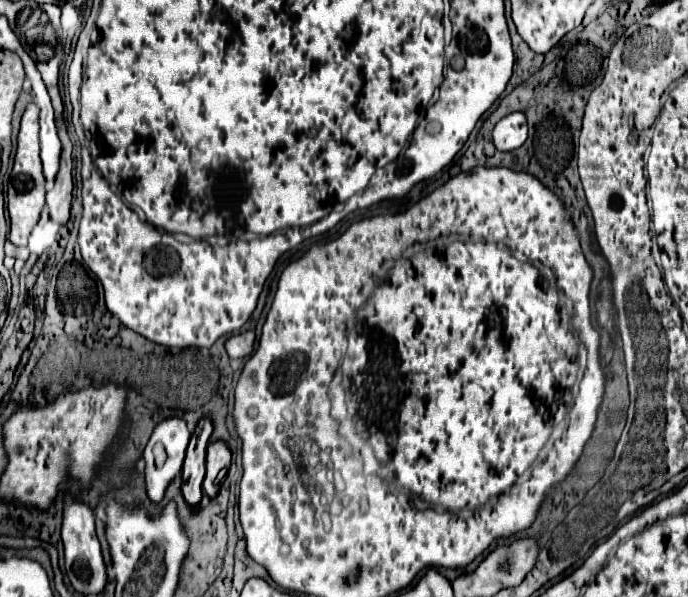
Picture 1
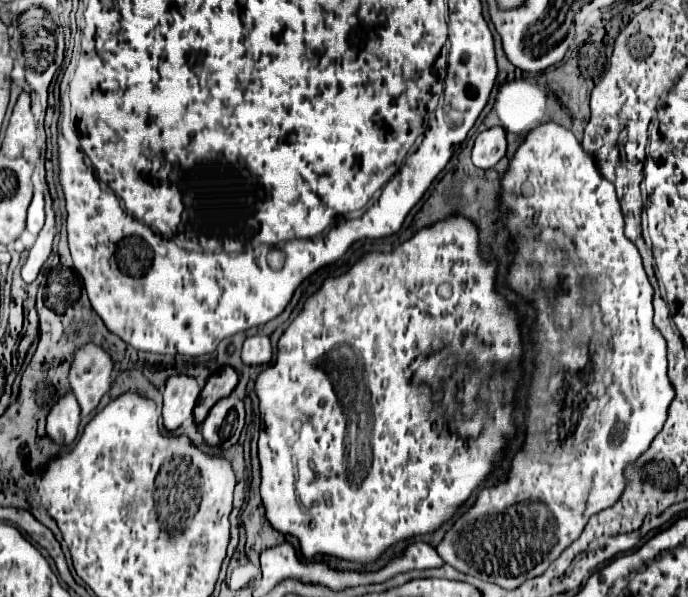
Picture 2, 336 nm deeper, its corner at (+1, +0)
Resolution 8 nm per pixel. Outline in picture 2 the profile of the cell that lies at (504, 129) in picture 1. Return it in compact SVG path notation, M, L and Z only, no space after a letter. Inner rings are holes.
M496 126L478 134L474 148L472 148L472 164L476 168L488 170L506 154L506 132L504 128Z

